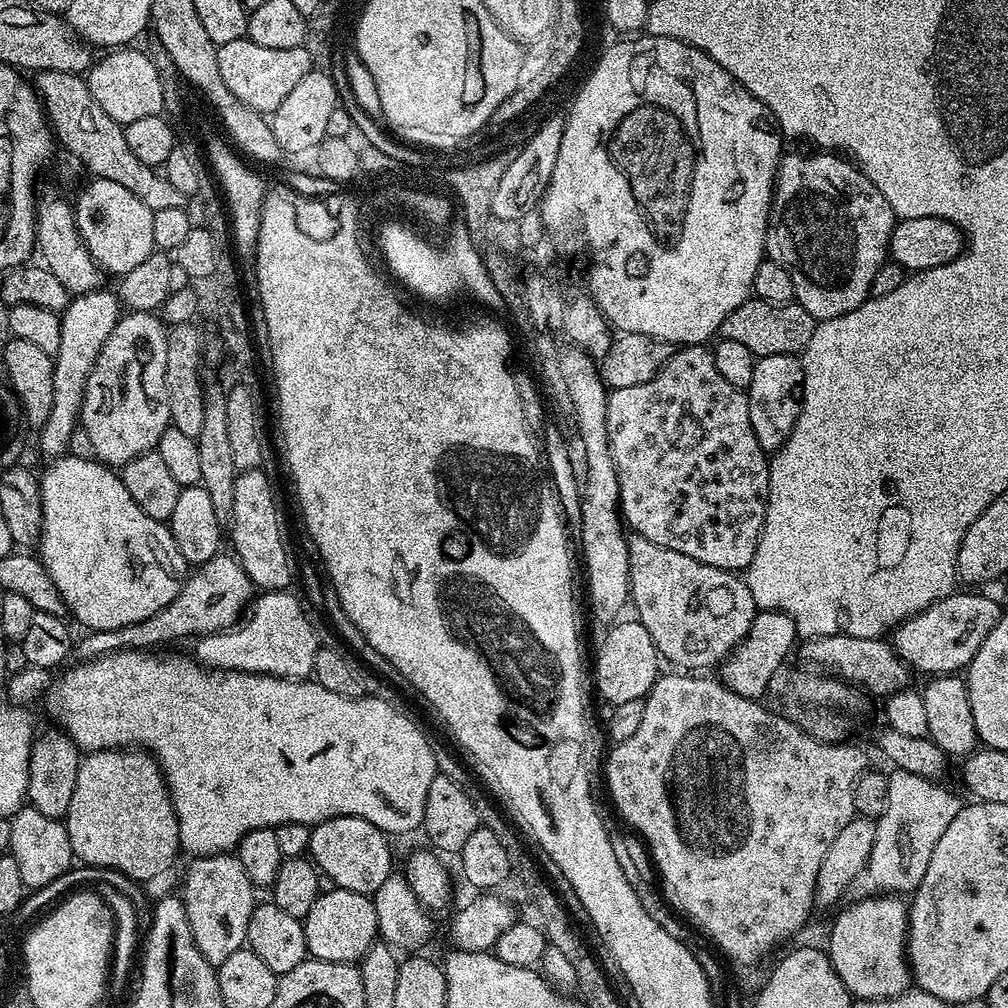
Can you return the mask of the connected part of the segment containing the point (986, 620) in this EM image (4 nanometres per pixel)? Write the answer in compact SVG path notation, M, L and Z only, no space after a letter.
M953 591L952 595L936 600L917 616L904 620L891 633L890 643L909 669L927 674L956 674L967 669L968 663L978 654L986 634L994 630L1000 620L1002 605L988 596L979 596L979 591Z

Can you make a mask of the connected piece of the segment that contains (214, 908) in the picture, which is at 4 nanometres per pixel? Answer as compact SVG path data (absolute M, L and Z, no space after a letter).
M234 854L198 856L191 862L182 891L184 909L198 950L202 950L208 962L219 966L234 950L245 947L250 914L258 903L257 893L250 878L246 878L246 870L242 870L242 862Z

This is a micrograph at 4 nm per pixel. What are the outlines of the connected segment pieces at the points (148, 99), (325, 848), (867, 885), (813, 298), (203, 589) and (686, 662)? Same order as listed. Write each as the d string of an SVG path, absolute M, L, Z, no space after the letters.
M121 46L108 50L95 61L86 73L88 89L94 94L94 102L122 126L138 122L138 118L159 116L164 112L161 79L154 70L154 64L136 46Z
M339 816L338 818L330 818L312 828L307 855L312 863L320 869L321 873L334 878L337 888L345 888L363 896L372 896L378 890L378 886L382 886L382 882L386 882L386 878L393 875L394 872L394 868L392 868L392 848L388 845L388 840L389 837L383 830L370 822L366 822L366 818Z
M901 768L889 771L887 778L890 795L886 798L886 810L875 817L874 848L854 885L861 897L915 893L922 882L922 874L926 874L926 866L930 866L930 854L934 854L938 838L942 838L946 826L954 822L962 806L962 800L950 789L943 788L943 783L910 774Z
M816 150L813 153L813 156L803 156L800 152L794 153L793 156L781 155L780 168L776 171L776 195L772 197L772 212L768 216L768 233L764 246L767 259L778 262L778 266L782 266L790 274L794 282L795 303L801 304L819 322L838 318L842 314L850 314L850 310L858 310L858 306L862 306L870 299L874 274L878 274L878 266L882 266L885 260L889 259L888 243L898 214L892 209L890 202L886 202L882 190L878 190L878 186L874 186L874 182L870 182L870 178L866 178L866 174L861 172L851 159L828 150Z
M221 554L210 558L210 562L199 565L185 579L180 592L158 614L146 618L137 624L122 626L118 630L88 632L74 644L74 656L77 661L94 660L111 652L127 650L152 650L156 644L168 644L171 640L184 640L187 636L199 638L215 632L227 632L245 615L246 609L254 599L254 585L246 574L240 561L232 554Z
M635 534L628 536L628 565L628 590L631 607L636 607L635 619L646 626L646 630L650 630L650 638L654 638L654 646L661 657L667 663L669 660L670 663L677 664L680 667L677 669L715 669L752 629L758 611L754 594L750 594L746 582L735 571L700 564L690 558L690 554L678 554L678 550L658 546L658 542L650 542L645 536Z

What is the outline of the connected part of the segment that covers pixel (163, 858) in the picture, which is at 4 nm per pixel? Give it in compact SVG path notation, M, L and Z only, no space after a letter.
M103 748L100 752L87 753L80 761L78 778L74 781L74 798L70 798L66 827L73 857L81 865L107 868L132 880L152 880L162 875L175 862L176 852L181 851L178 818L168 793L168 781L155 759L143 750Z

